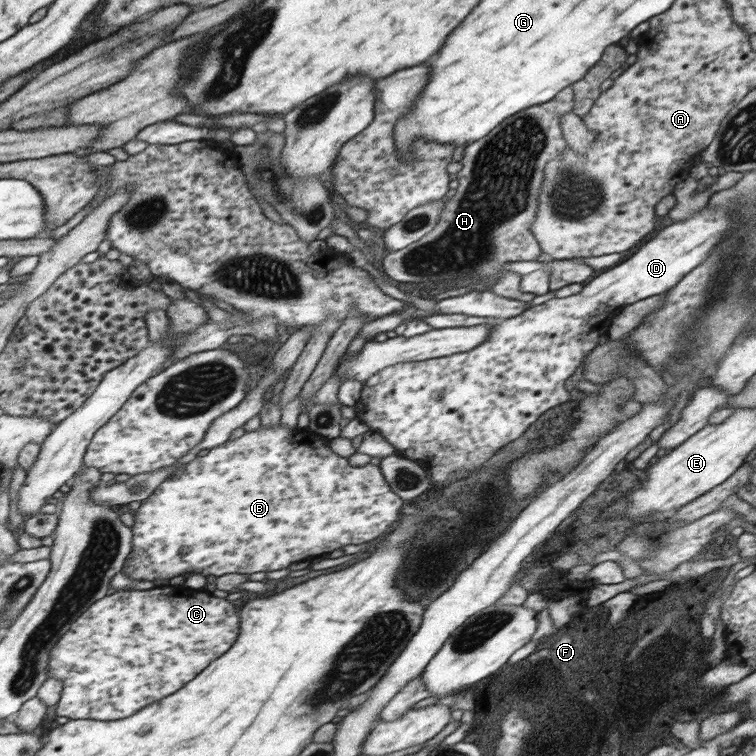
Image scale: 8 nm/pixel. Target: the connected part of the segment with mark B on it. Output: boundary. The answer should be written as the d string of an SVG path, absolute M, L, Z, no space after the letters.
M282 425L274 428L264 428L260 426L254 432L246 432L244 436L235 440L228 440L224 444L211 448L206 456L197 457L188 465L182 467L177 473L172 474L146 499L144 499L138 511L134 514L134 524L132 524L132 558L124 565L124 570L130 578L134 580L150 580L156 578L174 578L186 572L198 572L202 576L208 574L254 574L254 572L270 572L270 570L282 570L288 568L294 562L306 560L310 556L320 556L328 554L332 550L338 550L348 544L364 544L370 542L382 534L386 534L392 524L400 518L400 508L404 506L404 500L388 485L388 481L382 475L379 466L366 464L366 466L352 466L349 458L342 458L332 452L330 439L325 439L318 434L313 434L308 429L300 430L296 428L285 428Z

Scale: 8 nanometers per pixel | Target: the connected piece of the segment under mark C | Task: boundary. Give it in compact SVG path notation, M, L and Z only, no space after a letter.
M184 584L152 590L120 590L104 596L88 607L68 632L52 647L47 678L62 680L57 716L72 720L120 720L135 715L152 702L158 702L202 674L207 666L222 656L238 636L236 606L224 598L214 598L202 590L190 590Z

